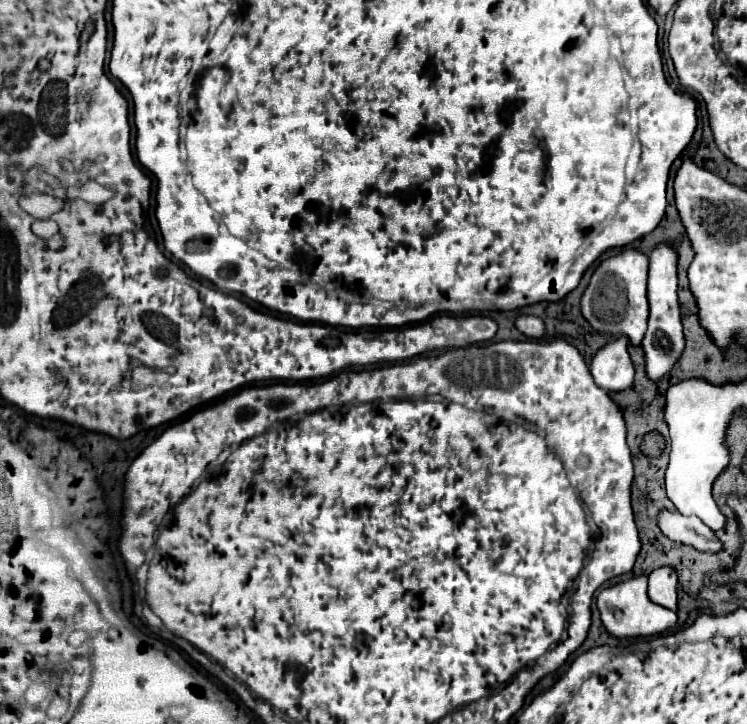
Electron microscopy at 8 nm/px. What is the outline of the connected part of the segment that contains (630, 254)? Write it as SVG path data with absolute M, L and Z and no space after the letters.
M632 246L620 248L614 256L600 262L600 266L594 270L588 288L582 296L582 314L592 324L594 330L608 332L610 336L626 336L632 344L640 344L646 332L648 322L648 298L646 298L646 286L648 286L648 256Z

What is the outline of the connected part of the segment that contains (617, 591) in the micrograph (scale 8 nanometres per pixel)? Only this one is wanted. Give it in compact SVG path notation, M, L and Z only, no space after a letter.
M638 576L632 578L628 582L616 584L608 590L602 590L598 594L596 606L600 610L600 618L602 624L606 626L608 634L614 636L616 640L628 640L628 638L648 638L648 636L658 636L658 634L666 634L670 630L676 628L678 624L678 616L676 612L662 608L658 604L654 604L648 594L646 594L646 576Z

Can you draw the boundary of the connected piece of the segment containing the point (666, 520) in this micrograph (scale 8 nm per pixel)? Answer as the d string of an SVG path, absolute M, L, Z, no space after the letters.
M660 510L658 512L658 528L674 542L690 544L700 552L718 552L720 540L716 538L702 520L694 516L682 516L678 510Z

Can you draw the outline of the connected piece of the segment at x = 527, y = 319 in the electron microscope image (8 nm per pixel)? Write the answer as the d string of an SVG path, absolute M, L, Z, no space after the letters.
M520 314L516 318L516 328L530 338L538 338L544 334L544 322L536 316L530 316L530 314Z

